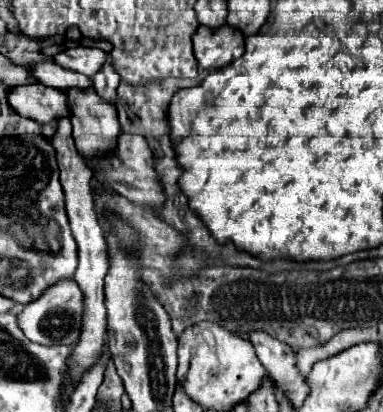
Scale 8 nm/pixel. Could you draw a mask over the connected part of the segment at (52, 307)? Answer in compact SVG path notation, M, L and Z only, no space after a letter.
M58 280L52 288L46 288L42 296L22 310L18 316L18 326L28 340L38 344L74 344L82 332L82 290L76 280Z

